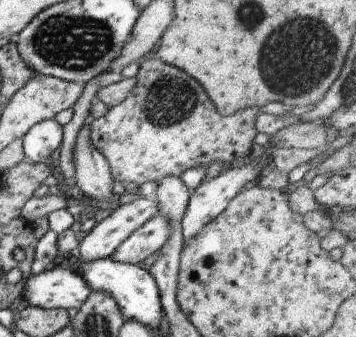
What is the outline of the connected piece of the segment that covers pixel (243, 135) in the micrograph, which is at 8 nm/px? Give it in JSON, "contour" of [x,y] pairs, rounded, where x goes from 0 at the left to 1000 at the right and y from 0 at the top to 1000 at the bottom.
{"contour":[[[419,163],[390,187],[382,255],[337,309],[315,315],[289,344],[258,353],[253,404],[261,430],[306,481],[315,537],[402,549],[413,537],[444,537],[466,519],[506,522],[525,501],[587,496],[604,478],[649,484],[702,454],[705,427],[725,389],[719,353],[728,318],[697,318],[649,341],[621,341],[596,294],[581,288],[570,258],[520,223],[514,211],[480,199],[438,163]]]}

